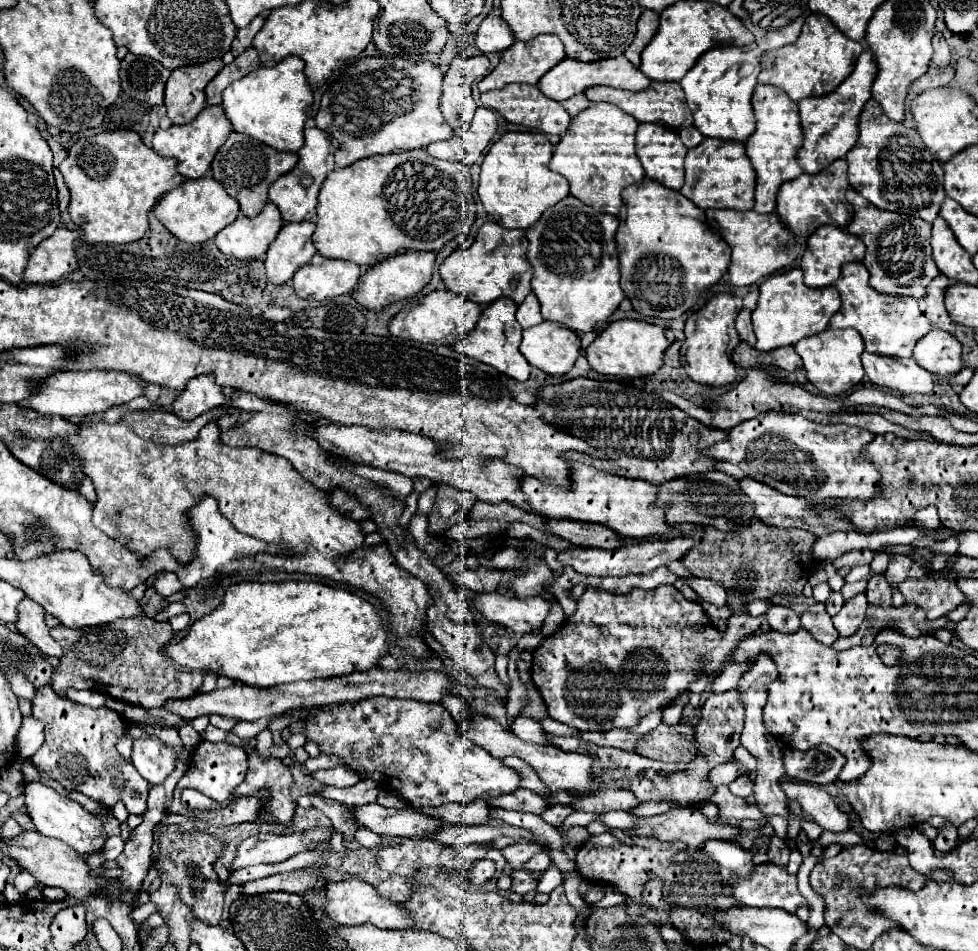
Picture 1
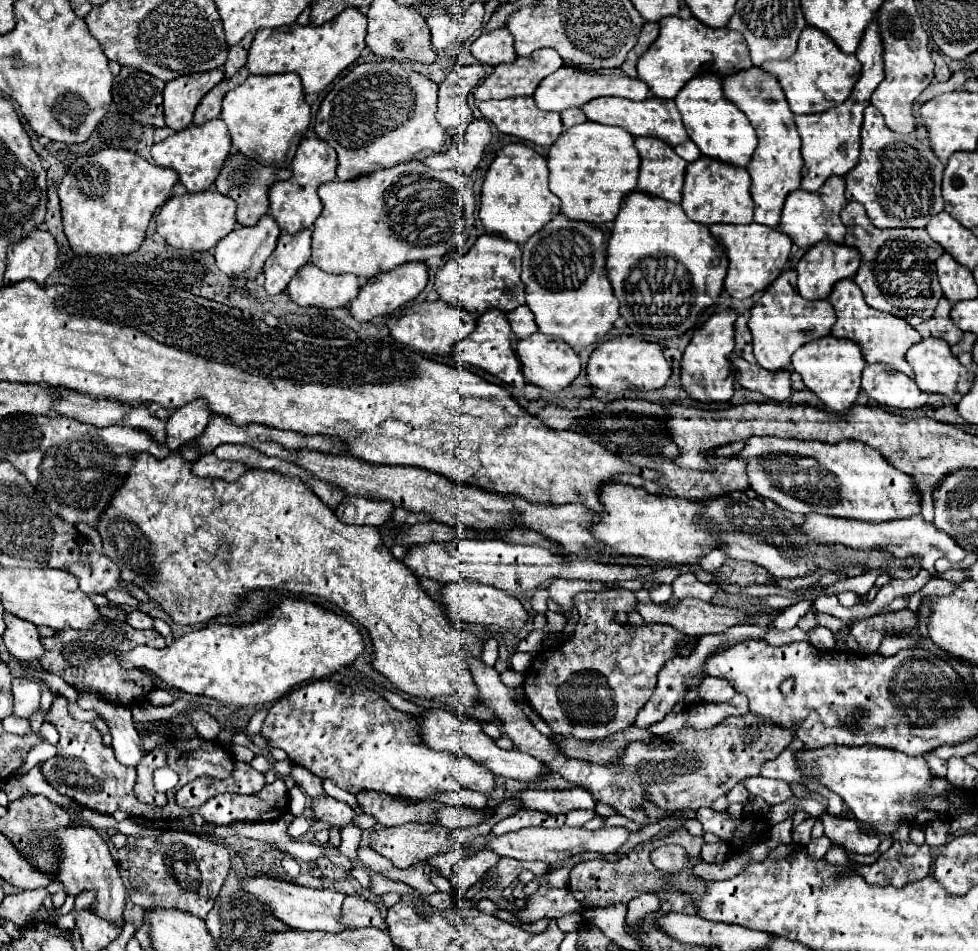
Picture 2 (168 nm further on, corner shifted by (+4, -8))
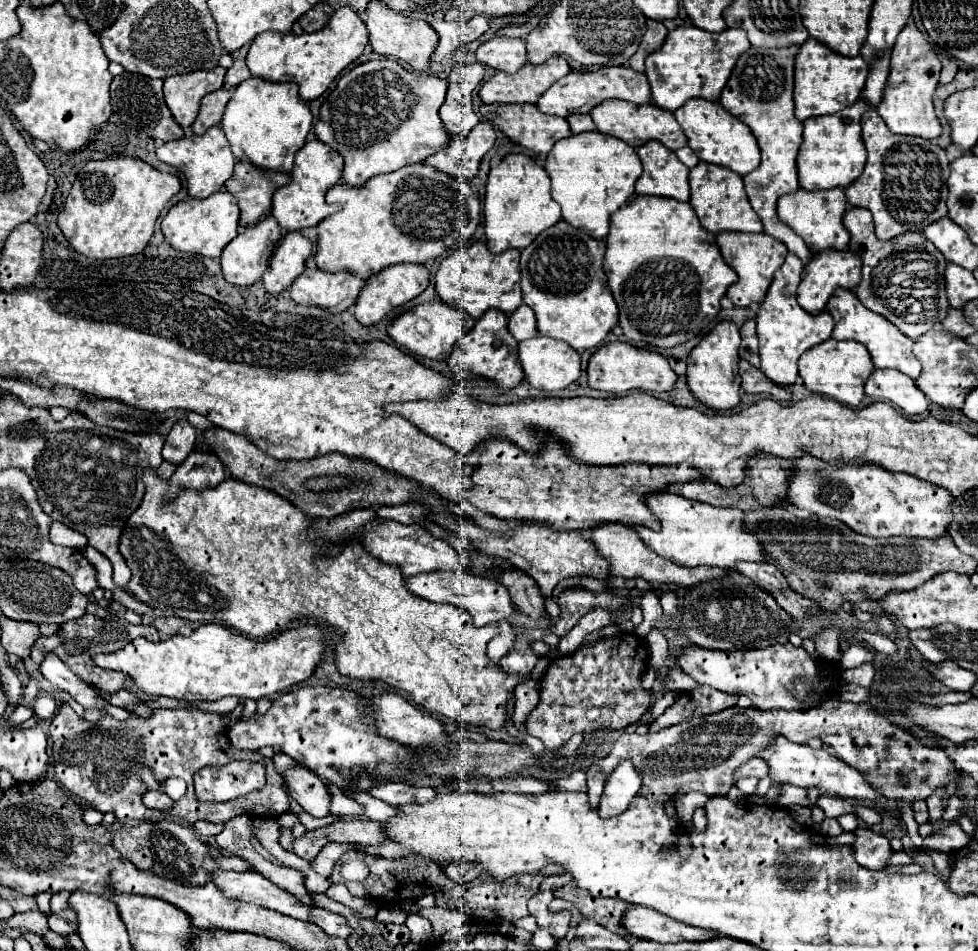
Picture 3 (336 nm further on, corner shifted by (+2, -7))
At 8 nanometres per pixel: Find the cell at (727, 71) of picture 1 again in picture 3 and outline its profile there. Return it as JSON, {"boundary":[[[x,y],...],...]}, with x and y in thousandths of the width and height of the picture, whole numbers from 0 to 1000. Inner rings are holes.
{"boundary":[[[708,105],[708,107],[701,107],[701,111],[693,114],[689,118],[689,124],[697,132],[703,145],[703,154],[712,160],[716,168],[724,172],[746,177],[757,185],[763,185],[765,181],[775,177],[777,158],[775,158],[775,149],[771,141],[755,124],[742,120],[742,116],[736,109],[722,107],[722,105]]]}

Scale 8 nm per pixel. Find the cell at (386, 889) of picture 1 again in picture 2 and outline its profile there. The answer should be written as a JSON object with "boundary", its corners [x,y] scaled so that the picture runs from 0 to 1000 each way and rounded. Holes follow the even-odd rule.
{"boundary":[[[368,941],[354,943],[350,964],[352,964],[352,971],[360,977],[376,975],[376,973],[387,975],[387,977],[395,977],[395,968],[391,966],[387,952],[378,950],[376,945],[372,945]]]}

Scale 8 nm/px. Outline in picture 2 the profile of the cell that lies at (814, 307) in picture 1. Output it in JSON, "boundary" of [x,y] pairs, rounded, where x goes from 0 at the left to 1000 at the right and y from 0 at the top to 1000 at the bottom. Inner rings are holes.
{"boundary":[[[810,283],[802,285],[775,314],[775,319],[767,327],[767,338],[765,344],[769,348],[771,356],[771,375],[777,386],[785,390],[798,390],[808,386],[808,375],[812,373],[814,367],[820,363],[845,354],[855,338],[853,323],[849,317],[838,314],[838,317],[826,317],[818,312],[814,306],[814,287]]]}

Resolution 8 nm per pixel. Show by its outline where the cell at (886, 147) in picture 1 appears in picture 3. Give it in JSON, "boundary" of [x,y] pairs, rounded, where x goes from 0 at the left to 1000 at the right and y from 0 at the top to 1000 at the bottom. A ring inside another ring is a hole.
{"boundary":[[[894,116],[883,118],[879,130],[888,170],[879,187],[865,198],[865,210],[869,217],[888,219],[892,223],[898,252],[912,252],[930,242],[945,242],[965,229],[969,225],[967,189],[971,185],[967,160],[953,147],[912,141]]]}

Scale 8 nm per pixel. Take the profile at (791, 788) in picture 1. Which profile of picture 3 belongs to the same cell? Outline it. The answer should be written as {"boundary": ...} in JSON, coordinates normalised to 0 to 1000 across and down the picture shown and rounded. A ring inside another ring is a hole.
{"boundary":[[[877,871],[873,877],[875,877],[875,885],[871,887],[871,892],[875,906],[890,915],[904,915],[908,911],[910,898],[914,896],[910,883],[883,871]]]}

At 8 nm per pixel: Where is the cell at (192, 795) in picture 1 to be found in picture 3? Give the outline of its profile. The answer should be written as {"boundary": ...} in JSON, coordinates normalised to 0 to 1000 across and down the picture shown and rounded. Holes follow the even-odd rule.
{"boundary":[[[235,801],[231,805],[213,805],[198,816],[202,841],[231,843],[270,826],[270,805],[266,801]]]}

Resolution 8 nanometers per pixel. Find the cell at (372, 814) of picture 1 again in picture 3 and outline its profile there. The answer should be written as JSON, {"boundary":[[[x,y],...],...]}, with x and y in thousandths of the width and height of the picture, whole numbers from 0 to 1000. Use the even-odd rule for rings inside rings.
{"boundary":[[[303,803],[290,812],[290,826],[294,835],[319,858],[331,860],[337,856],[337,835],[333,833],[333,824],[323,816],[317,814],[309,803]]]}

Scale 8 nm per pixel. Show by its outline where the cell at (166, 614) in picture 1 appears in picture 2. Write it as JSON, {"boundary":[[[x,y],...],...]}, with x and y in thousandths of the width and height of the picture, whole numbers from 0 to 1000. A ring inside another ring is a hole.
{"boundary":[[[137,640],[137,642],[133,642],[133,647],[131,647],[131,655],[133,655],[135,659],[139,659],[139,661],[153,661],[155,655],[157,655],[157,651],[155,651],[153,647],[149,647],[147,642]]]}

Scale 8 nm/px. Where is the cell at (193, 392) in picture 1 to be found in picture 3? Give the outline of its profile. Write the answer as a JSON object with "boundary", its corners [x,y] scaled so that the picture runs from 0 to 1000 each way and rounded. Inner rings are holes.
{"boundary":[[[190,440],[182,442],[174,456],[170,458],[170,467],[166,473],[166,482],[174,488],[186,488],[192,477],[200,471],[200,450],[194,448],[194,444]]]}

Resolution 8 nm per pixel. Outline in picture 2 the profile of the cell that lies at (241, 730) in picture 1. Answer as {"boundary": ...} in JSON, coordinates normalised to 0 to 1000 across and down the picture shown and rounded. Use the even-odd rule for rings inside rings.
{"boundary":[[[337,714],[313,718],[307,725],[297,727],[290,735],[282,737],[274,748],[266,773],[272,775],[278,785],[290,788],[301,802],[313,807],[329,819],[339,819],[348,830],[362,836],[366,832],[380,830],[411,840],[436,842],[446,834],[462,834],[468,828],[476,828],[495,836],[501,836],[507,830],[507,817],[501,811],[495,811],[495,807],[489,802],[483,802],[483,798],[462,794],[460,790],[440,788],[429,775],[427,754],[401,746],[401,741],[380,725],[358,722]]]}

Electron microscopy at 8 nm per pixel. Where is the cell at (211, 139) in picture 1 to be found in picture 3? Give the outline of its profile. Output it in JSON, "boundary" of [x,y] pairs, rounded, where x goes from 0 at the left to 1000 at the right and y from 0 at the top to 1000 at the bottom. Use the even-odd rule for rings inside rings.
{"boundary":[[[217,132],[207,143],[194,143],[194,145],[170,149],[160,158],[160,162],[162,162],[164,170],[178,175],[180,179],[184,179],[190,185],[192,204],[196,208],[213,208],[215,204],[223,202],[229,196],[229,191],[237,185],[239,172],[241,172],[235,151],[225,132]]]}

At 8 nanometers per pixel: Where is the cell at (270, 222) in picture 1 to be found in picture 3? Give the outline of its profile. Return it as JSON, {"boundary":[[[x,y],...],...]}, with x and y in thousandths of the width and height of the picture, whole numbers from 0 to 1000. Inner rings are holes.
{"boundary":[[[280,227],[266,231],[262,238],[249,240],[227,265],[225,280],[227,280],[227,288],[229,288],[231,297],[235,297],[239,301],[258,301],[262,294],[266,294],[276,278],[276,269],[280,267],[280,261],[284,259],[286,250],[288,250],[286,238]]]}

